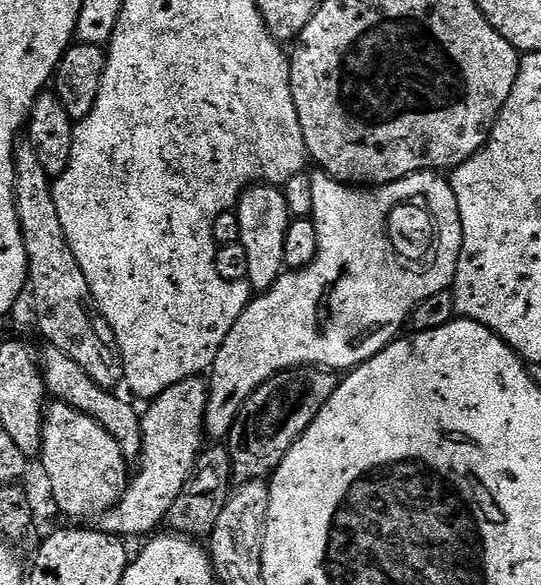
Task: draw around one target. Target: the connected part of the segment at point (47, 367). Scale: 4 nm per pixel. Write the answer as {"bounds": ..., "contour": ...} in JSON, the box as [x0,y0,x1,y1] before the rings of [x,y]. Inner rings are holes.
{"bounds":[39,349,139,460],"contour":[[[46,349],[45,359],[40,359],[39,369],[45,380],[45,389],[54,399],[66,402],[71,408],[91,416],[119,444],[123,456],[133,460],[139,454],[139,414],[133,411],[132,401],[124,402],[113,390],[104,390],[95,384],[75,360],[62,350]]]}

